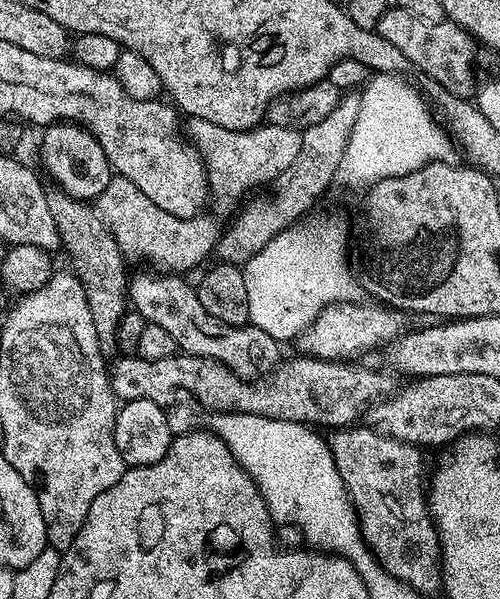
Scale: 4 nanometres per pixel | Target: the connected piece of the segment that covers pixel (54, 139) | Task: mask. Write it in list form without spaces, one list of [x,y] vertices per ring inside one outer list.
[[[71,122],[47,125],[40,140],[40,160],[48,171],[47,179],[66,194],[85,202],[95,201],[112,181],[113,170],[102,146],[85,128]]]

